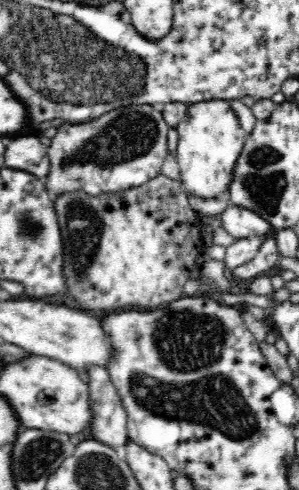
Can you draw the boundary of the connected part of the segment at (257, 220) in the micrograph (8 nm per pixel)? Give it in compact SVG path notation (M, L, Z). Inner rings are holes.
M231 204L220 214L220 224L236 239L269 235L275 232L269 222L256 212Z

